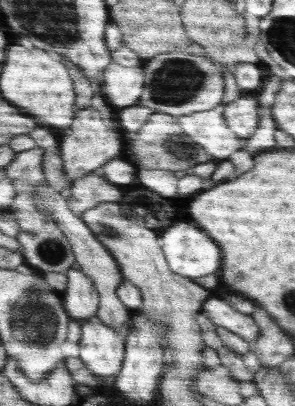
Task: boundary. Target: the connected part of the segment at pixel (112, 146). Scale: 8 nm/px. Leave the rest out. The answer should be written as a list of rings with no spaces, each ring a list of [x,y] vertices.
[[[92,107],[76,113],[76,117],[72,121],[72,127],[70,127],[74,141],[64,139],[62,145],[60,145],[62,147],[60,149],[60,155],[64,163],[63,172],[65,173],[65,177],[68,178],[68,181],[74,182],[81,177],[86,177],[92,172],[99,172],[98,167],[102,168],[104,163],[110,162],[110,157],[124,155],[124,153],[120,153],[120,149],[122,149],[120,133],[116,131],[116,127],[110,129],[108,127],[110,123],[106,123],[106,121],[110,121],[110,117],[108,115],[102,115],[100,111],[96,111]]]

